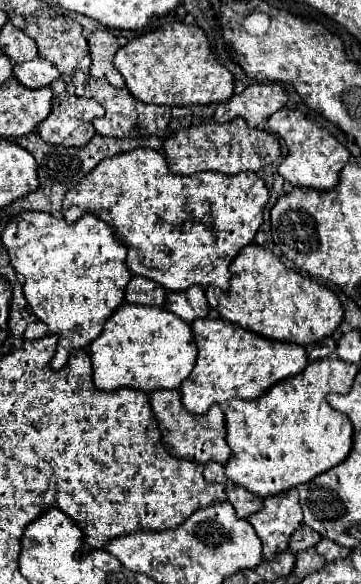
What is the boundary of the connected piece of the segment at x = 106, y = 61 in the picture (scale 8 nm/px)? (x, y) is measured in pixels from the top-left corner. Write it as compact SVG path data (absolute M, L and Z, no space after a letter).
M98 29L88 35L88 47L92 55L90 75L96 79L106 79L112 87L124 87L124 79L120 71L112 65L112 59L118 51L118 39L108 29Z

